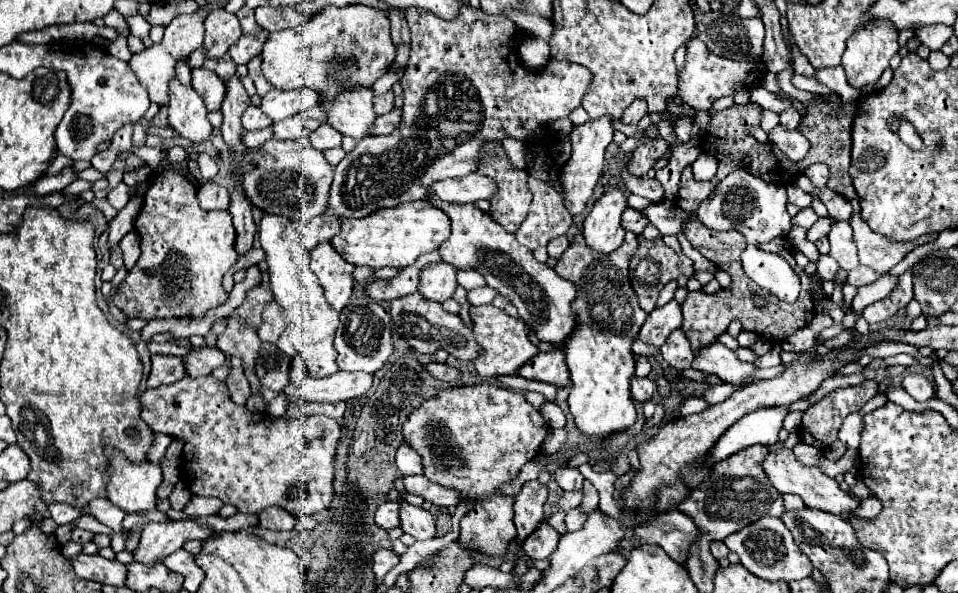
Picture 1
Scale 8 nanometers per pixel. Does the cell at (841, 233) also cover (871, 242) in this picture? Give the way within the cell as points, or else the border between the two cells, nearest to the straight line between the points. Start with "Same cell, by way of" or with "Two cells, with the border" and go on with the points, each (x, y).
Two cells, with the border (849, 220), (851, 228), (853, 229), (853, 240), (858, 250), (861, 266)

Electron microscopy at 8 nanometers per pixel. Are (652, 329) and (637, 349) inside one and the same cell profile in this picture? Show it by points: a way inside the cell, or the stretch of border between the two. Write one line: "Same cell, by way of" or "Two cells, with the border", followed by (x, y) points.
Two cells, with the border (638, 338), (646, 344), (654, 345), (660, 348)

